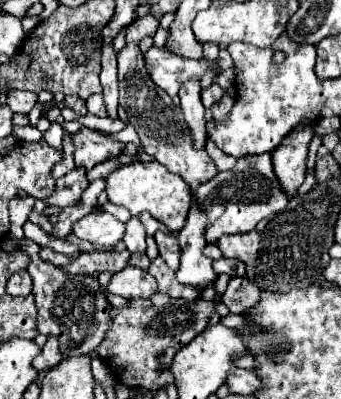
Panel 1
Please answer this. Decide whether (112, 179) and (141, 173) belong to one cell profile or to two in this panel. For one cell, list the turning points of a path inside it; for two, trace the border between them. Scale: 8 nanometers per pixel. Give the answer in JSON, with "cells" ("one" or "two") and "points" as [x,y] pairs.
{"cells":"one","points":[[126,176]]}

